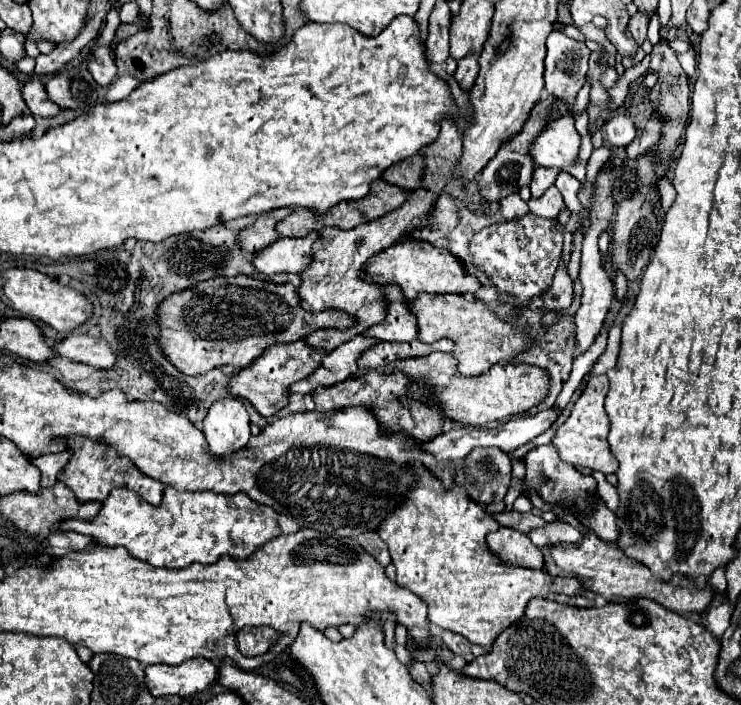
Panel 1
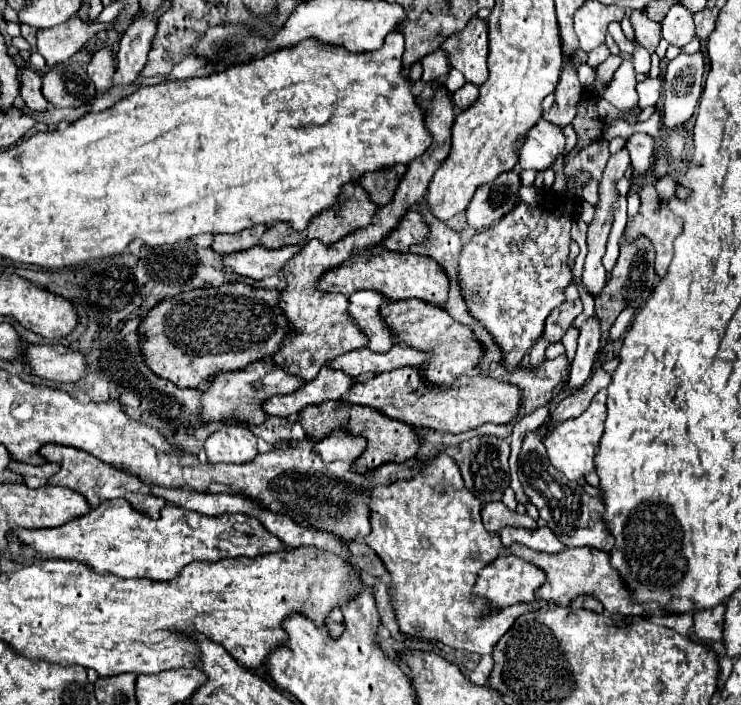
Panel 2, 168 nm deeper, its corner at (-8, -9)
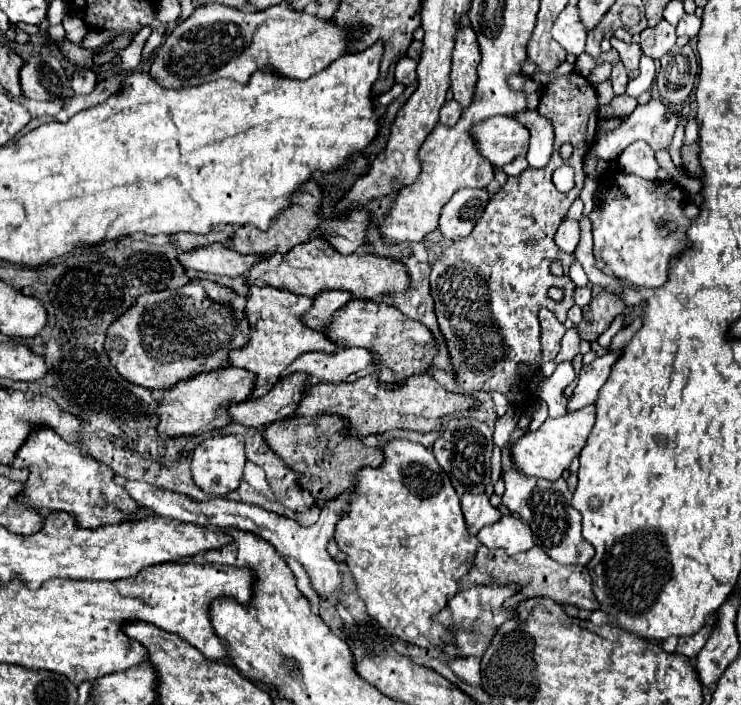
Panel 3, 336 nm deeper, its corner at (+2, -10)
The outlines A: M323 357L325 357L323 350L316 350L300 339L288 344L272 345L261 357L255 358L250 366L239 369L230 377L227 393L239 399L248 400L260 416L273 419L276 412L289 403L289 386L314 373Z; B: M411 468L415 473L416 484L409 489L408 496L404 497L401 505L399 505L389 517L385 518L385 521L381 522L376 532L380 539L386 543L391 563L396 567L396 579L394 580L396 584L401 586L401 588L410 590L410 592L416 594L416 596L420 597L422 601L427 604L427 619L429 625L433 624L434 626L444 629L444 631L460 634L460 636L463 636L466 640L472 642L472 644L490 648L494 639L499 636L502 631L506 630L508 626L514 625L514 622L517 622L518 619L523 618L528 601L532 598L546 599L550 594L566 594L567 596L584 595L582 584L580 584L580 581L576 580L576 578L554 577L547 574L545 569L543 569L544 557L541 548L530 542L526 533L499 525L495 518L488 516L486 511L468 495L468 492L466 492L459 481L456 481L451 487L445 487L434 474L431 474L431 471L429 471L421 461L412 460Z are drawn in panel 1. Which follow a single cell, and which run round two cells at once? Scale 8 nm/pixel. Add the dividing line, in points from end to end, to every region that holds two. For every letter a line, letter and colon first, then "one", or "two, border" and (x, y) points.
A: one
B: two, border (500, 526), (485, 537), (488, 548), (509, 565), (542, 569)

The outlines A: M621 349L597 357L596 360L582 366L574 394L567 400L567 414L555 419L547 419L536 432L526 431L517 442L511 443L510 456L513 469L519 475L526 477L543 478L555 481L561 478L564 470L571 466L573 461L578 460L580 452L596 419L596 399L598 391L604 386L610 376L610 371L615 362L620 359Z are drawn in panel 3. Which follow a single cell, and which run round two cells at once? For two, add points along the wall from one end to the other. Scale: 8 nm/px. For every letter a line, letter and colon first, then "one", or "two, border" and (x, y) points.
A: two, border (594, 404), (580, 407), (567, 411)

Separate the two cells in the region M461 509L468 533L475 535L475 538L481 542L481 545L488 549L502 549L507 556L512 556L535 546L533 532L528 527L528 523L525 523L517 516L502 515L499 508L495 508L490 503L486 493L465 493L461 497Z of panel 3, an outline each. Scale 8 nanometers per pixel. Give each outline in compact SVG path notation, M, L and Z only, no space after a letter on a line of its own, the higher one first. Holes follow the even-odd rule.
M465 493L461 497L461 509L468 533L477 534L484 526L496 522L502 514L495 508L486 493Z
M503 514L496 522L484 526L475 534L475 538L488 549L502 549L507 556L535 546L528 523L510 514Z

